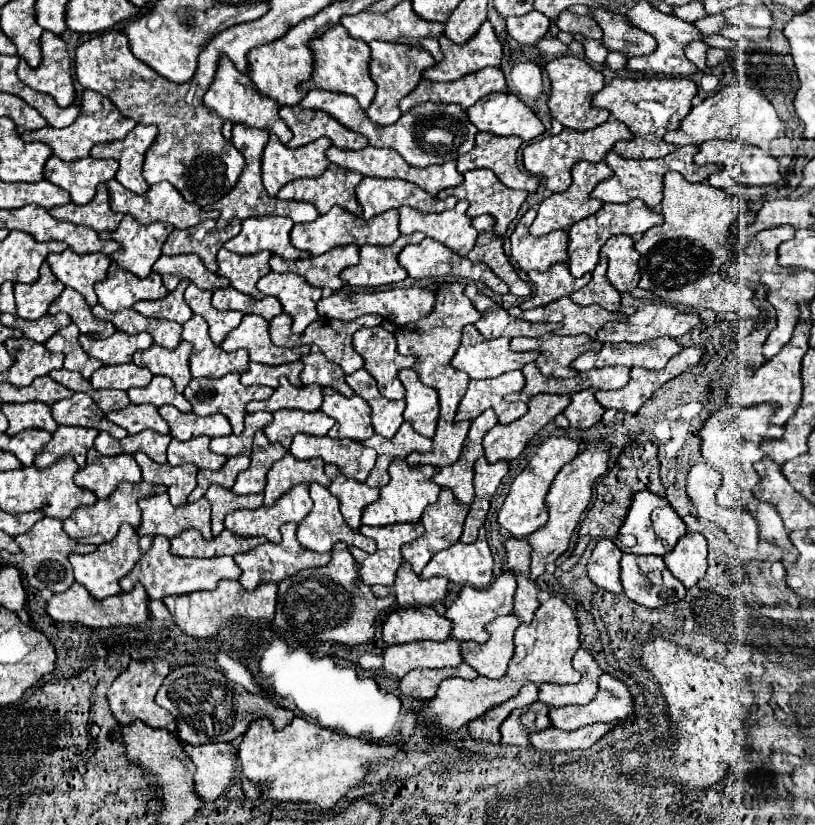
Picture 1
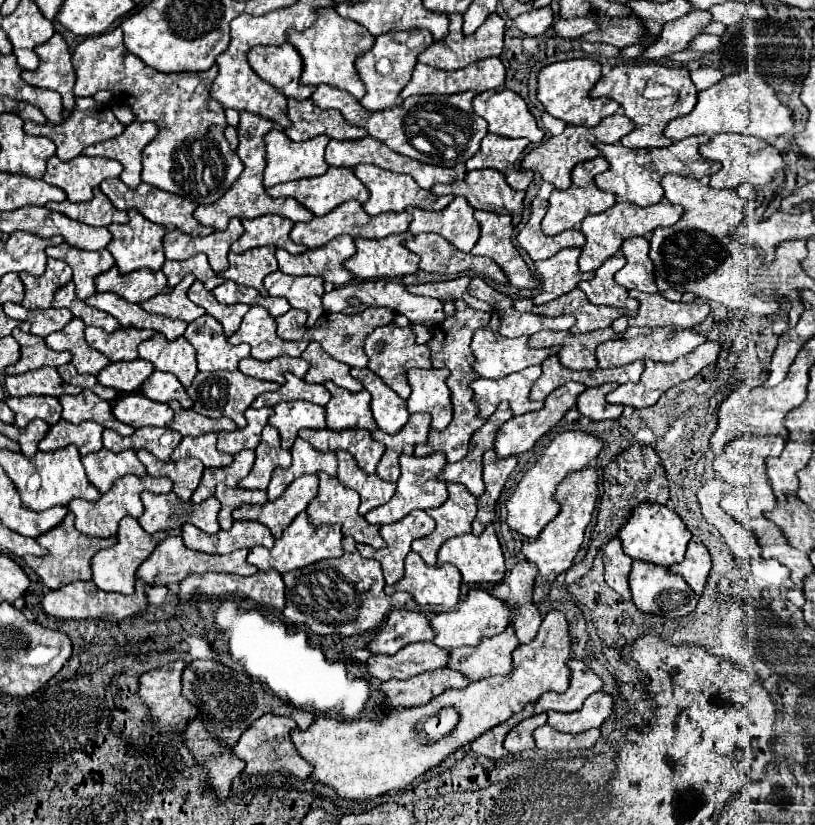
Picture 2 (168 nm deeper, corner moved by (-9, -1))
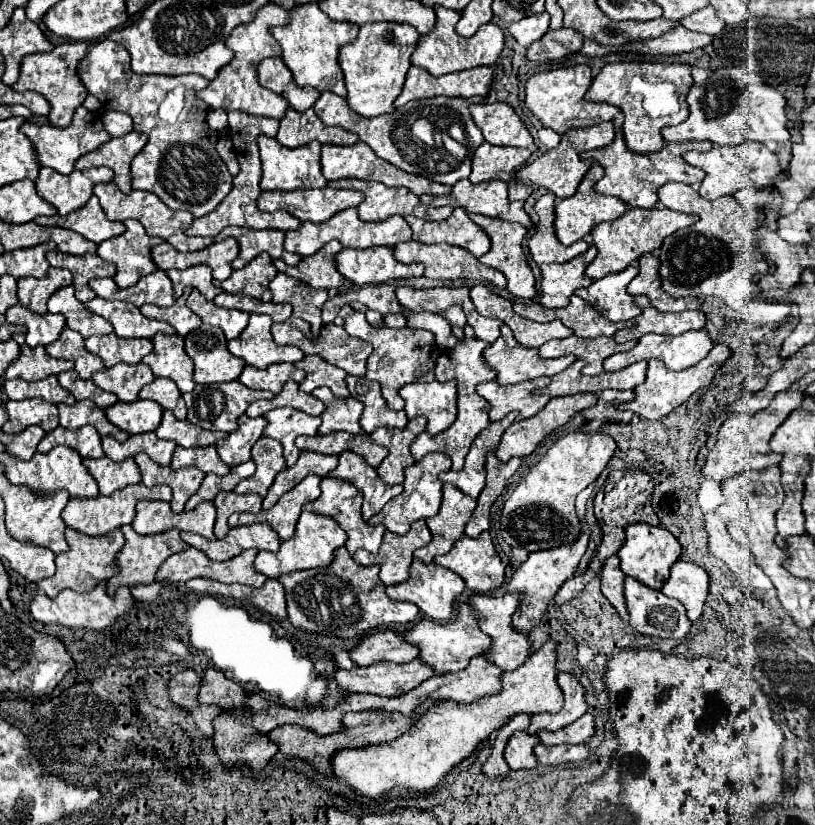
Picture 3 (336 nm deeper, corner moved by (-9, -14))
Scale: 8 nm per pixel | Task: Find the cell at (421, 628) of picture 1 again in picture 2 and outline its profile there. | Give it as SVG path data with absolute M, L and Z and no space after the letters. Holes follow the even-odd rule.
M393 610L375 638L367 644L371 654L395 654L411 642L433 640L429 618L421 612Z

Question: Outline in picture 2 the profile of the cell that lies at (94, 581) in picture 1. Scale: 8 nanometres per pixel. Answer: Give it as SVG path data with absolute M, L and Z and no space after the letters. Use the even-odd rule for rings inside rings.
M125 516L121 520L121 534L117 544L113 544L111 548L99 550L93 558L93 582L107 592L121 592L121 594L133 594L133 586L135 586L135 572L137 568L153 554L153 550L159 546L159 542L163 542L169 536L169 532L155 532L155 534L147 534L141 524L137 522L137 518L129 518Z

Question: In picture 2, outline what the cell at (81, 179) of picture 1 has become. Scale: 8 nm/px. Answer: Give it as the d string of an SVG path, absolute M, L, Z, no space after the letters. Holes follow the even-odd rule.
M57 156L49 158L43 180L51 186L65 190L69 202L89 202L93 188L107 178L117 178L123 166L109 158L77 156L69 162L61 162Z

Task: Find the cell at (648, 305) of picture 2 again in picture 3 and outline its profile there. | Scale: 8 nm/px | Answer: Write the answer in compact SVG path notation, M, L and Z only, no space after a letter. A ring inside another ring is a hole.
M637 297L637 307L641 307L641 315L635 319L635 327L629 331L629 337L621 337L621 341L627 339L639 339L645 333L659 333L659 335L681 335L691 329L703 329L705 327L705 313L703 311L683 311L683 313L661 313L655 307L651 307L649 299Z

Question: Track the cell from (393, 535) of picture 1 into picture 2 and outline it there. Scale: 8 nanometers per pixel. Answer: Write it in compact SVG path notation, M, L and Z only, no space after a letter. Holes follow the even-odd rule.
M413 510L403 520L381 526L381 538L387 542L383 550L375 550L367 544L357 544L357 550L363 558L379 560L383 566L385 582L395 584L403 578L403 560L411 552L411 542L431 534L433 528L435 522L431 516L427 516L427 512Z

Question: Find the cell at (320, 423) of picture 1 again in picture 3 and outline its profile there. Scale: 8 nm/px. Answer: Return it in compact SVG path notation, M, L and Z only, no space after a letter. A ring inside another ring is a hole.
M279 407L265 415L269 425L265 427L265 435L271 439L277 439L283 445L283 457L287 467L293 467L299 459L299 449L295 447L295 439L299 435L317 435L317 429L321 425L319 417L311 417L307 413L301 413L297 409Z

